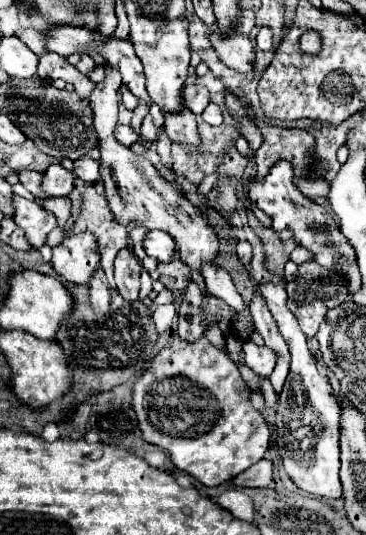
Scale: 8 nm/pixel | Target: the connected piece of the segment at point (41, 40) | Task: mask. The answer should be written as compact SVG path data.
M29 28L29 30L19 30L17 36L19 36L19 38L37 54L37 56L49 52L49 50L45 50L45 34L41 34L41 32Z

